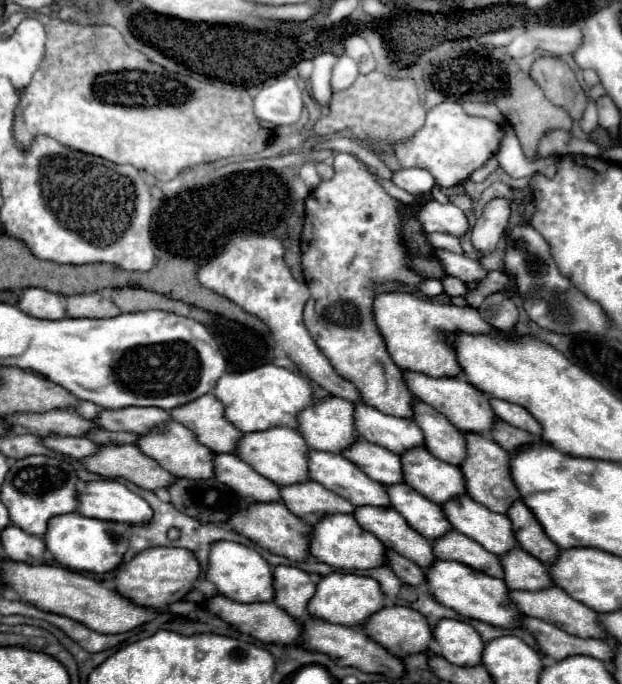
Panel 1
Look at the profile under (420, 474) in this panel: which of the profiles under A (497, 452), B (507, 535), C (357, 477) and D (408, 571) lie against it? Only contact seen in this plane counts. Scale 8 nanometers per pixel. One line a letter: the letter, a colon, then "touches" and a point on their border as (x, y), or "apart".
A: touches (464, 479)
B: touches (453, 498)
C: apart
D: apart

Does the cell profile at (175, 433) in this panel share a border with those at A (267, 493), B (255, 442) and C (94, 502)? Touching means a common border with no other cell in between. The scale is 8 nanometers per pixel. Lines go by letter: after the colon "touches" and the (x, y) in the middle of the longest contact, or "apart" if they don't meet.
A: touches (214, 466)
B: apart
C: apart

